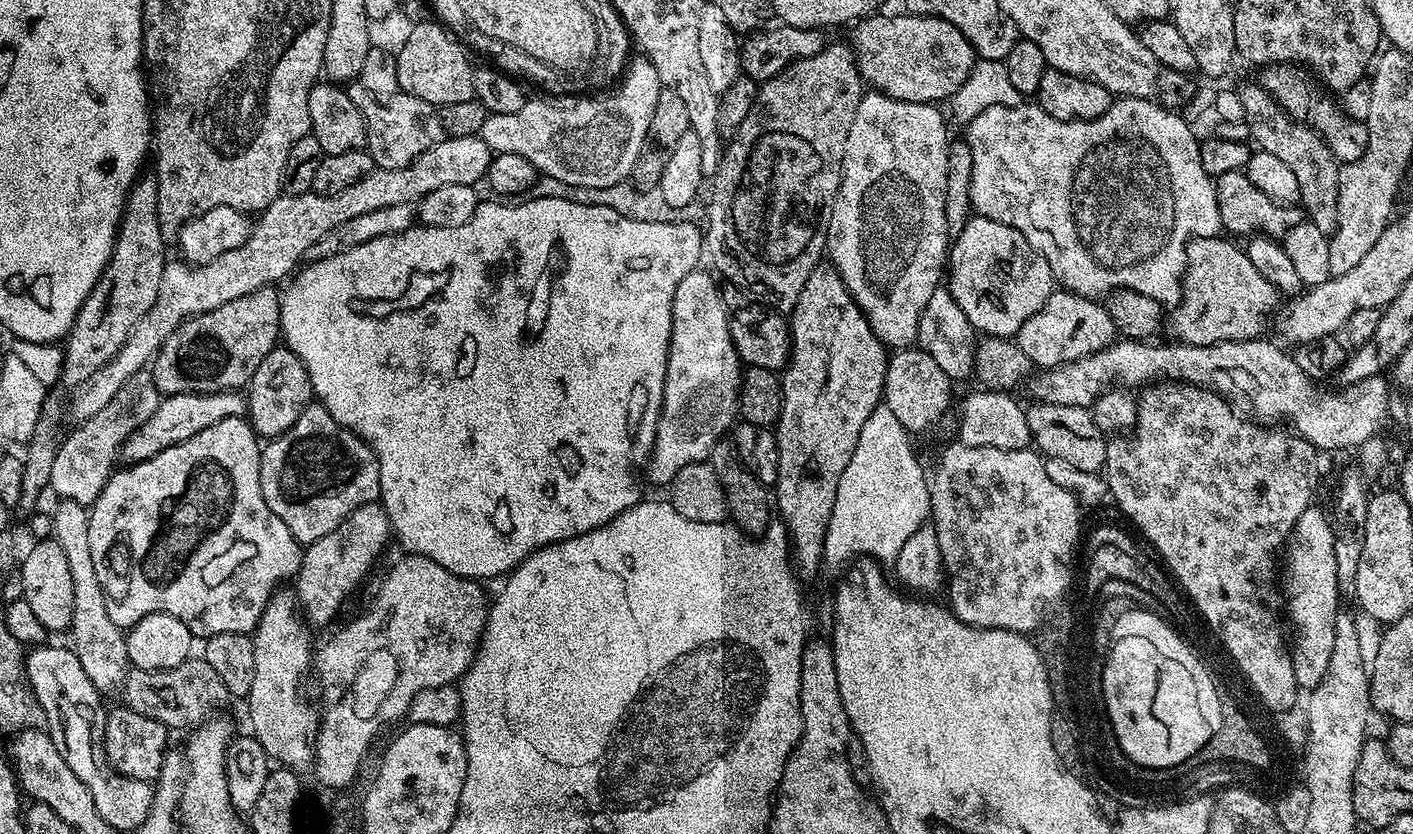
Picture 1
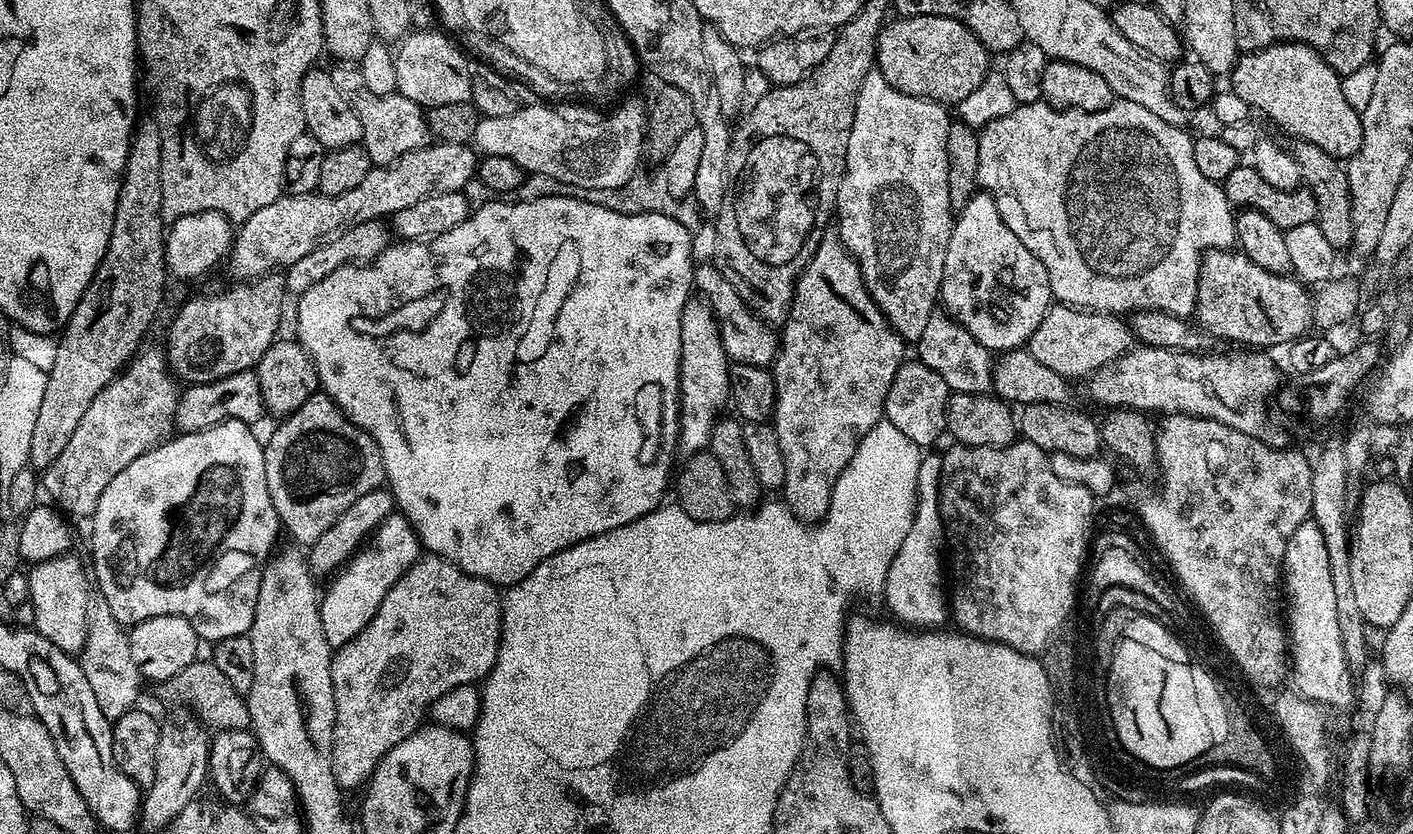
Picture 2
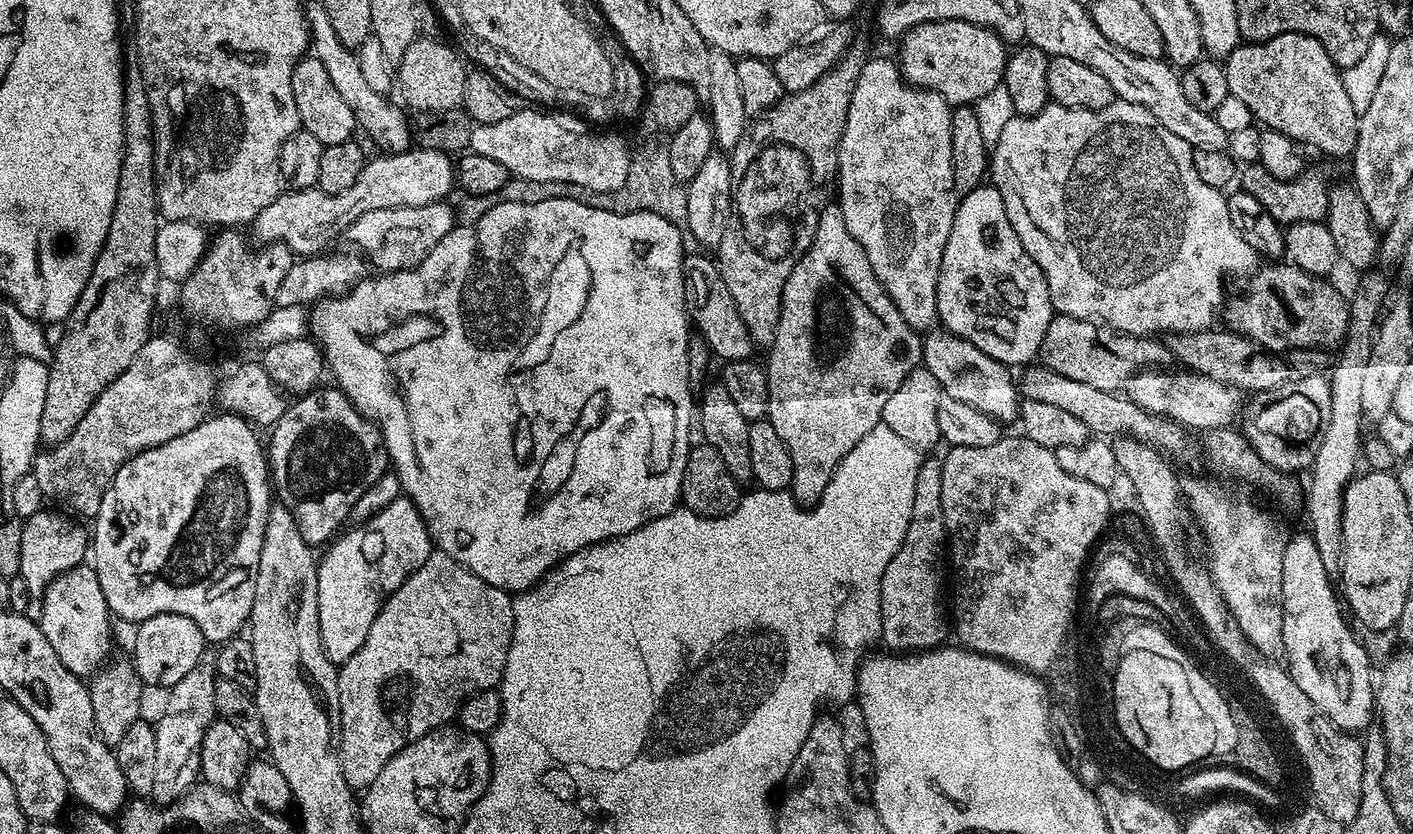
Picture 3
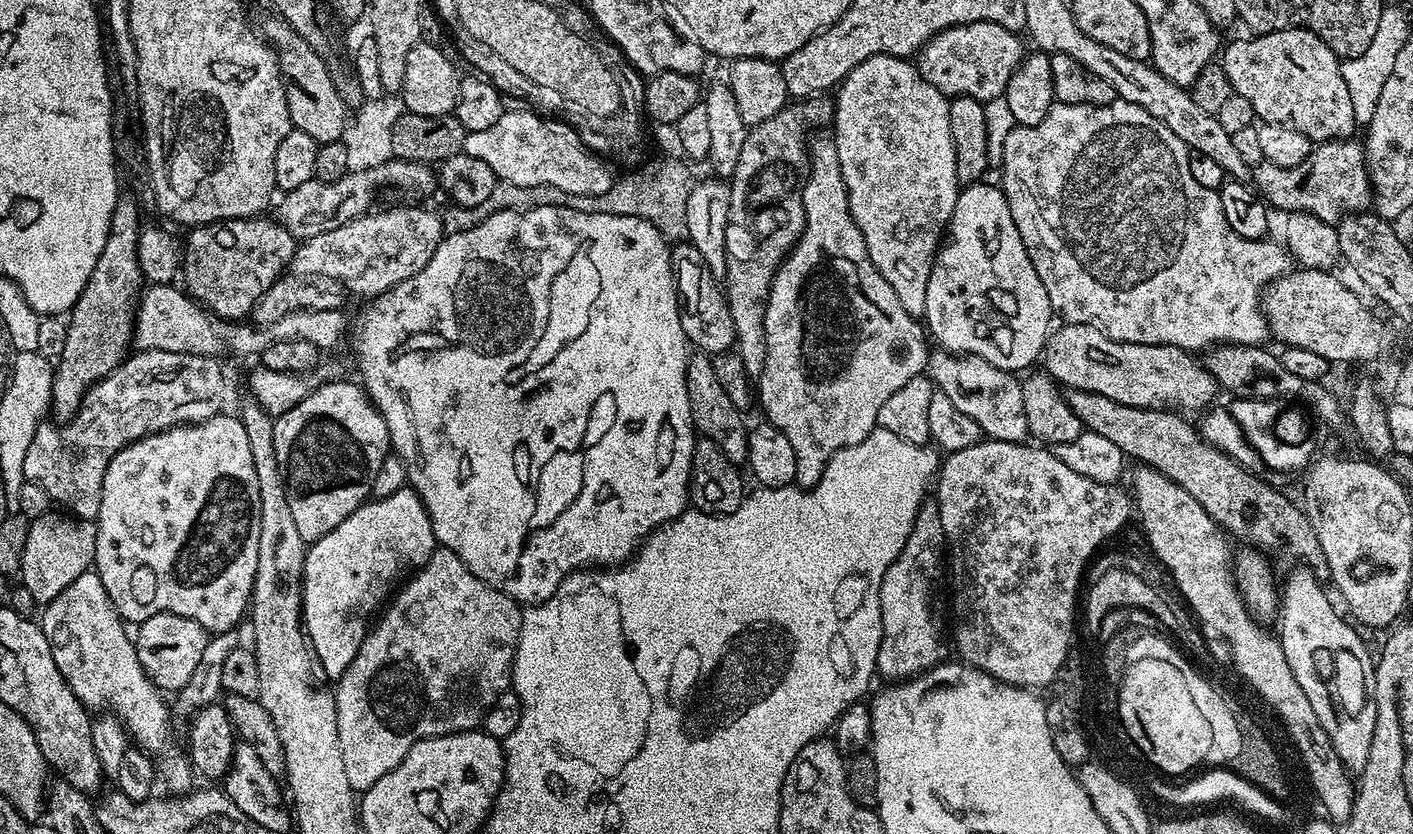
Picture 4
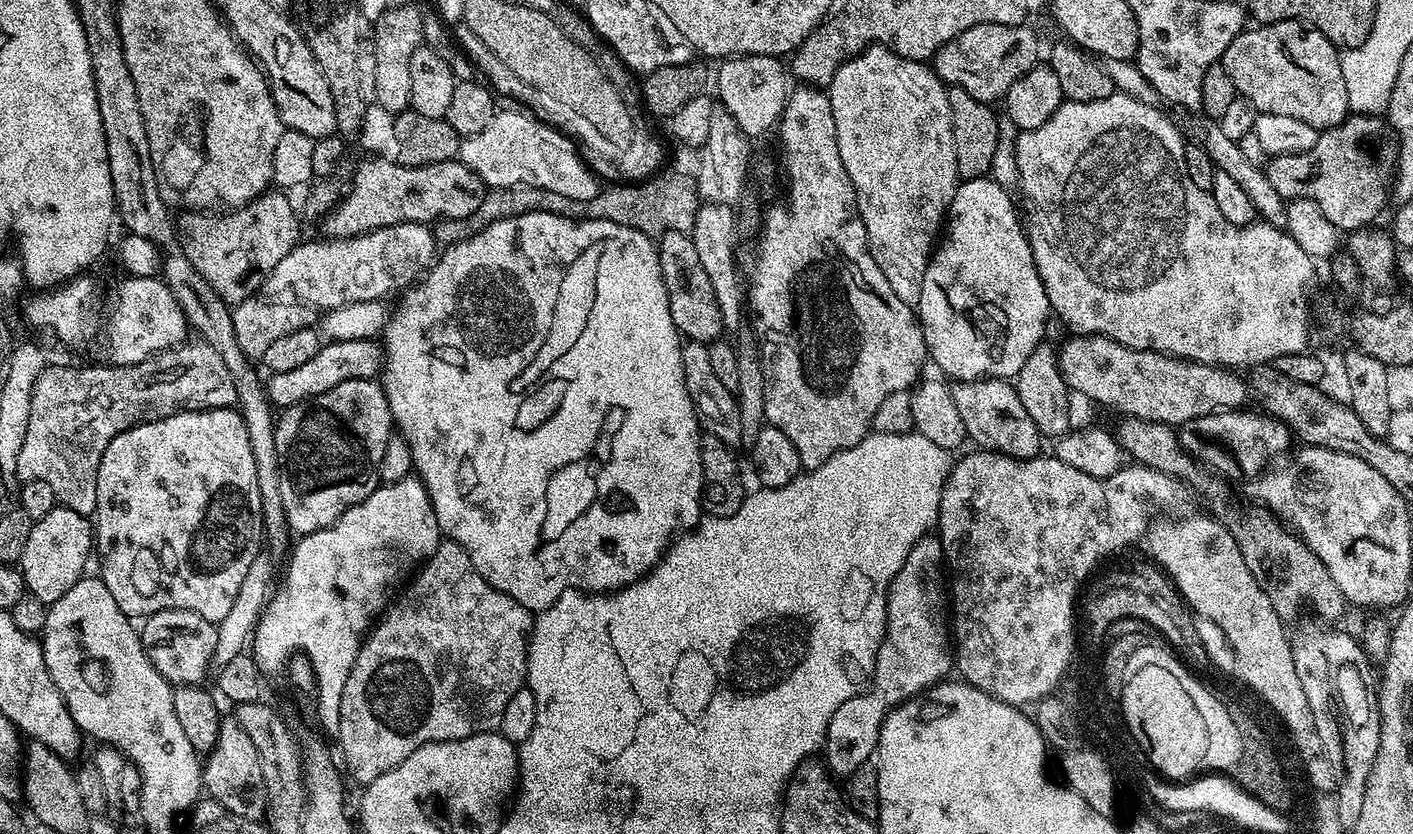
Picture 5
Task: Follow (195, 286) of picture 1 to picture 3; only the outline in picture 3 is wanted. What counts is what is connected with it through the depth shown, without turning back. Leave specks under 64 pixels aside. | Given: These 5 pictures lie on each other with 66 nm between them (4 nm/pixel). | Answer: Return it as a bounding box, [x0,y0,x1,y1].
[250,146,455,258]

